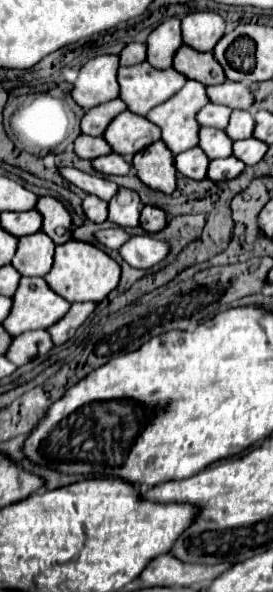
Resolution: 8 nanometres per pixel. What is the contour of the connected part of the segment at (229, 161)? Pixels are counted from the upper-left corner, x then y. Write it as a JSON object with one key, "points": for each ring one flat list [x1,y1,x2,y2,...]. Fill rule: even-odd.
{"points":[[228,156,222,160,210,160,206,178,216,180,216,182,218,180,230,180,230,178,236,178,242,172,242,168,244,168,244,164,234,156]]}

